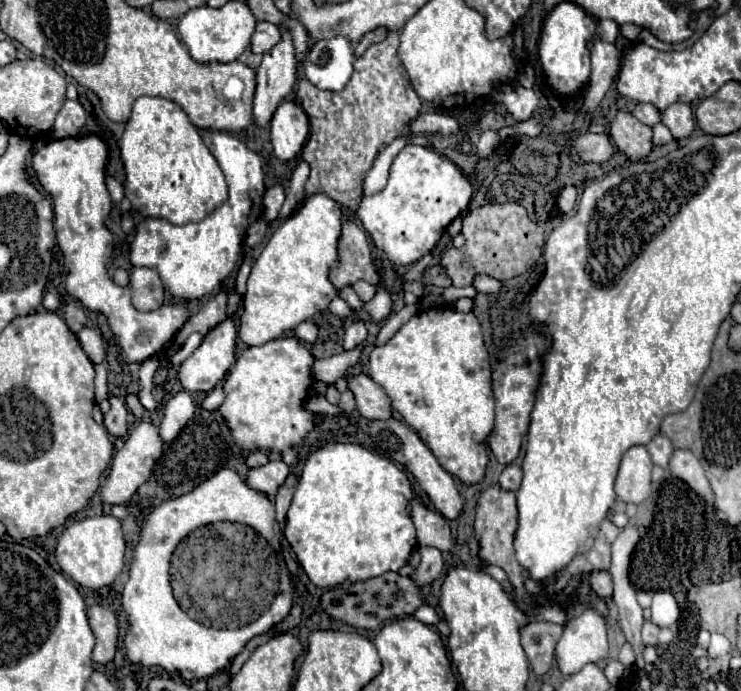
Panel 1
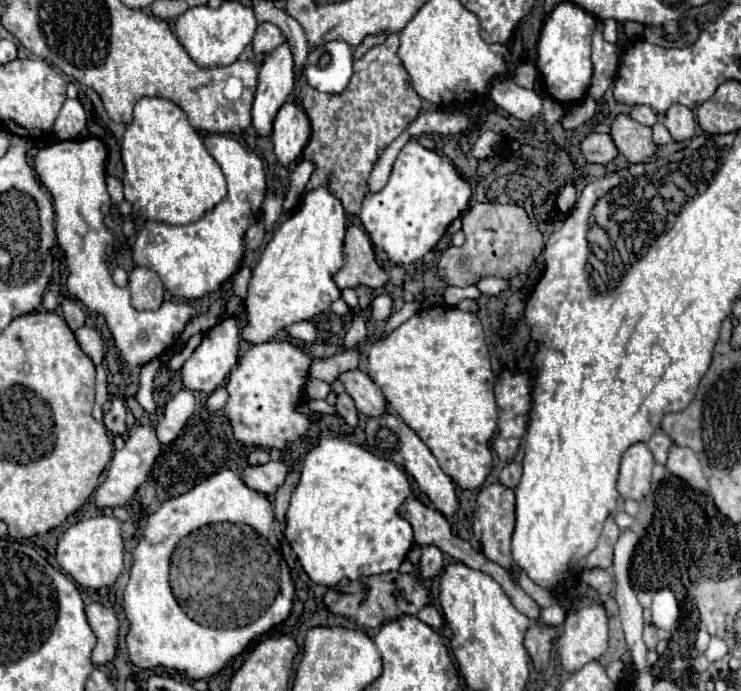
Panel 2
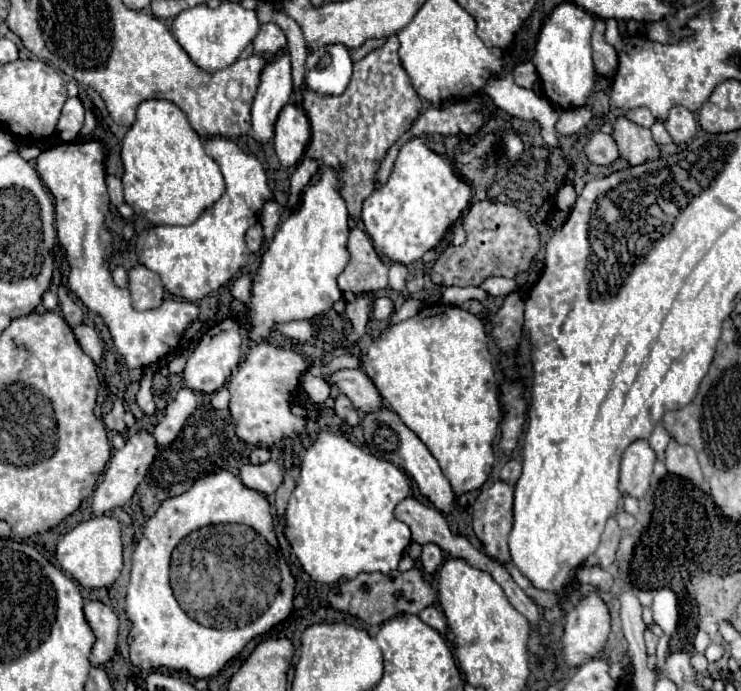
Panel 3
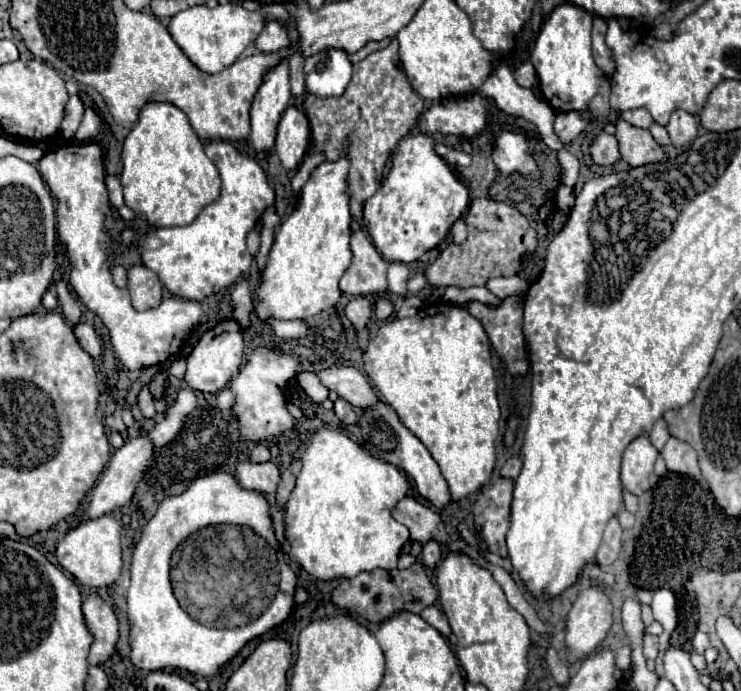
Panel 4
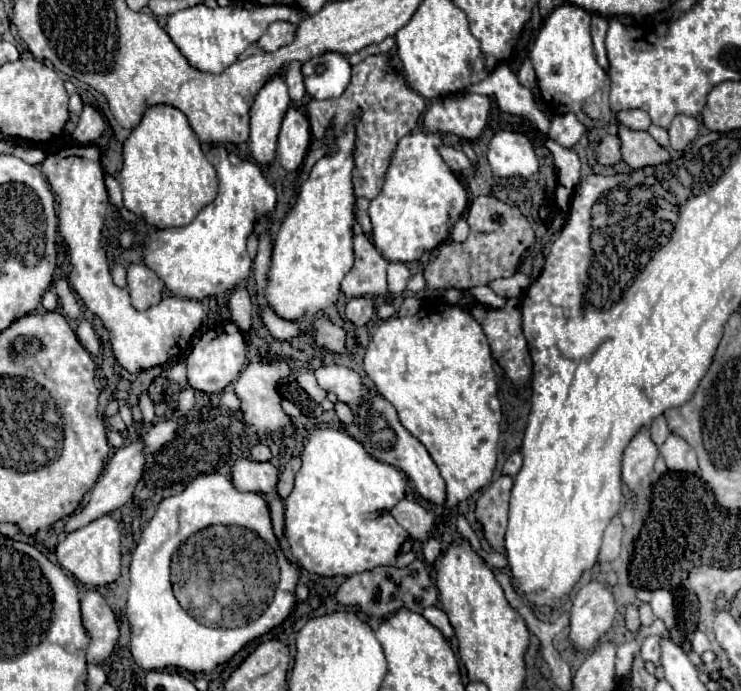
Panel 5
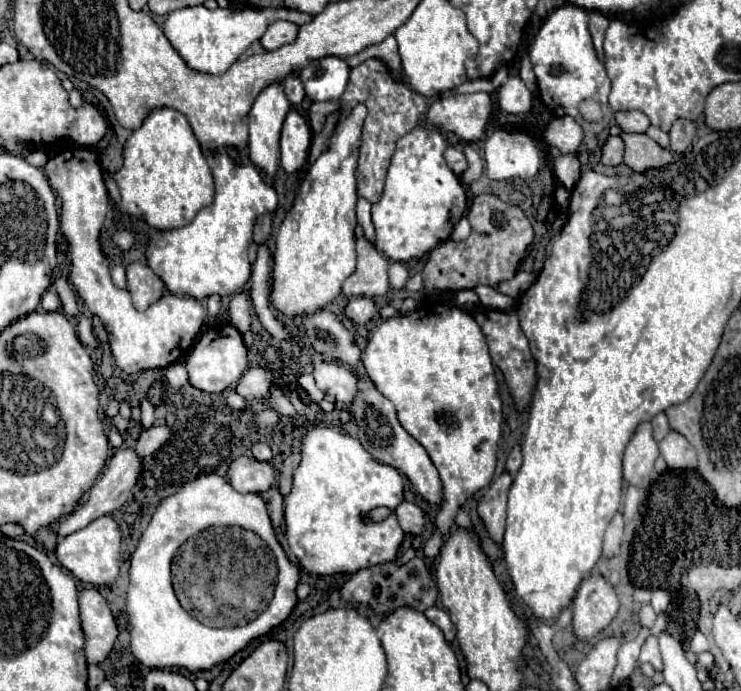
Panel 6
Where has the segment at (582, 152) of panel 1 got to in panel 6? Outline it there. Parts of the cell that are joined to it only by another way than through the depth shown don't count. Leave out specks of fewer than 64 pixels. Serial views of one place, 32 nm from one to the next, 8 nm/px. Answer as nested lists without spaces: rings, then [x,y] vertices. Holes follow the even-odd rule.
[[[608,136],[604,146],[602,146],[602,156],[600,162],[608,164],[608,166],[616,166],[622,162],[622,150],[624,150],[624,142],[620,136]]]

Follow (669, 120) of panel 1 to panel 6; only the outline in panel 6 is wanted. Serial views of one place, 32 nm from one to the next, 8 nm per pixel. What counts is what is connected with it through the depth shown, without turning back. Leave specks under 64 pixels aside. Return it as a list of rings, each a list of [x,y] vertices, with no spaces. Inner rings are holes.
[[[678,118],[670,130],[670,148],[674,152],[684,152],[692,144],[694,136],[696,136],[696,122]]]

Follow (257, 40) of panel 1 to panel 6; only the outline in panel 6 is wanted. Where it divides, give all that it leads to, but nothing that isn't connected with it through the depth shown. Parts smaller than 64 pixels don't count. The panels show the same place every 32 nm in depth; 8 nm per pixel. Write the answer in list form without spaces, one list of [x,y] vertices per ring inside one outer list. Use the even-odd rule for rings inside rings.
[[[276,20],[268,26],[266,34],[260,38],[260,44],[264,50],[272,52],[278,50],[284,44],[290,44],[298,34],[298,26],[292,22],[284,22],[284,20]]]

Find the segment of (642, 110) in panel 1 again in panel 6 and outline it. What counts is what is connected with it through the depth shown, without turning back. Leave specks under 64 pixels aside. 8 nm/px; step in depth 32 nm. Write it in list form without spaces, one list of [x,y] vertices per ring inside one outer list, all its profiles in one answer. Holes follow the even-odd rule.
[[[628,110],[628,112],[616,112],[616,124],[626,132],[646,132],[650,120],[640,110]]]

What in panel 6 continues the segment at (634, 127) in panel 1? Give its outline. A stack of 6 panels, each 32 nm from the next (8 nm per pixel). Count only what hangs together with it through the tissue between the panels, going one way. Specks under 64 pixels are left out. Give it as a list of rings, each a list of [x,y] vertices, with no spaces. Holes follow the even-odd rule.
[[[622,132],[620,136],[624,140],[624,162],[636,172],[644,172],[646,168],[660,168],[674,160],[672,154],[658,146],[648,134]]]

